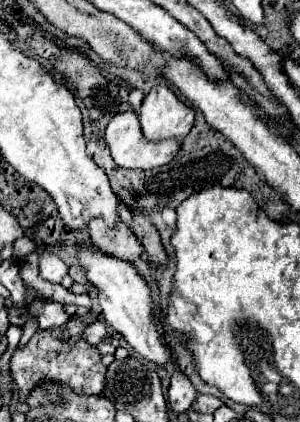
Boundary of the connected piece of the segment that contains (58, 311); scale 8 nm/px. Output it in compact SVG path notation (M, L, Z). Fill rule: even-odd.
M42 296L42 312L36 316L36 322L40 328L52 328L52 326L64 326L66 320L70 318L66 312L64 312L64 306L60 302L54 302L50 298L44 298Z

